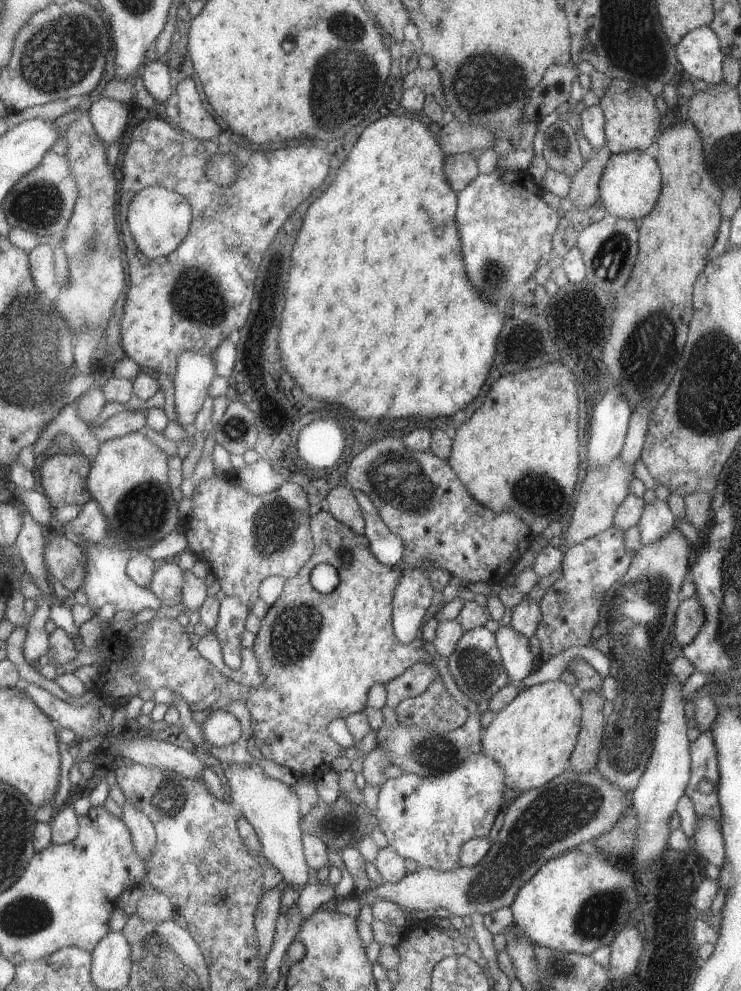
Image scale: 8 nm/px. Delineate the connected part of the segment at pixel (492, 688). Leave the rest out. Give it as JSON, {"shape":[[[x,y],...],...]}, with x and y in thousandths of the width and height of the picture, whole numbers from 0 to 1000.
{"shape":[[[655,632],[628,637],[619,643],[609,662],[605,662],[602,667],[617,694],[642,711],[649,706],[660,707],[675,694],[690,688],[679,674],[667,639]]]}

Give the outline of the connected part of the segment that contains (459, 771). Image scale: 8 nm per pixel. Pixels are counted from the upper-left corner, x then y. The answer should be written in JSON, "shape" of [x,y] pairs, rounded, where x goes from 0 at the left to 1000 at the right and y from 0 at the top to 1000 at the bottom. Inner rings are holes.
{"shape":[[[648,757],[629,763],[623,770],[614,772],[609,778],[572,784],[544,779],[534,785],[522,786],[510,799],[503,820],[510,827],[510,837],[538,864],[560,869],[567,875],[607,879],[621,874],[621,858],[630,848],[641,845],[655,846],[660,842],[669,820],[677,815],[680,808],[676,801],[682,793],[679,776]]]}

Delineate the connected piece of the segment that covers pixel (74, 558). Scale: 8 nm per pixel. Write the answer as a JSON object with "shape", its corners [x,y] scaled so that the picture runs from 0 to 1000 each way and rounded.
{"shape":[[[73,536],[66,539],[59,552],[59,570],[77,587],[99,599],[113,586],[116,561],[113,553],[104,547],[90,545]]]}

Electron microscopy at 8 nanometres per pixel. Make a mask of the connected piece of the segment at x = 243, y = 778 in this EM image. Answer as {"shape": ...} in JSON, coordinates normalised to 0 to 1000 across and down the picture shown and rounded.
{"shape":[[[327,771],[304,776],[298,786],[309,796],[312,810],[321,822],[341,835],[354,856],[352,862],[360,870],[377,879],[387,895],[409,896],[417,890],[408,857],[409,840],[405,837],[409,811],[394,793],[362,784],[344,773],[327,774]]]}

